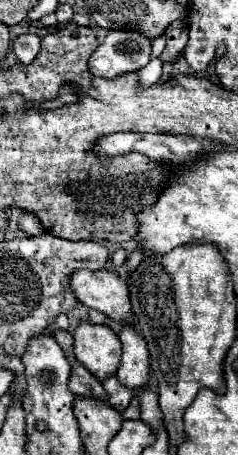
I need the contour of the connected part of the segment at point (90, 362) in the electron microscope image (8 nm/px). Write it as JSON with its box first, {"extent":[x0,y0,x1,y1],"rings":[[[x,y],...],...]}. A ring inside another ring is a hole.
{"extent":[74,321,122,381],"rings":[[[88,321],[78,323],[78,327],[74,331],[74,355],[96,379],[102,381],[106,375],[116,373],[118,363],[120,363],[120,353],[122,353],[122,345],[118,341],[118,335],[110,327],[92,325]]]}

